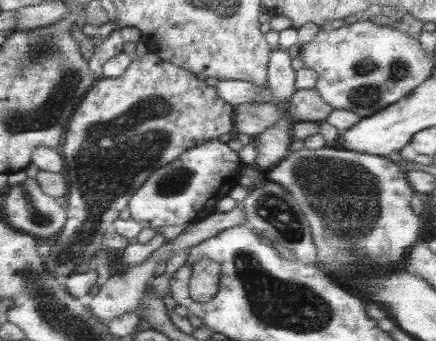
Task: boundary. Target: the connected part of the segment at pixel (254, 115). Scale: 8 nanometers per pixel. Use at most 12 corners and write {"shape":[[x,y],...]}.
{"shape":[[263,102],[233,108],[233,134],[251,139],[284,112]]}

